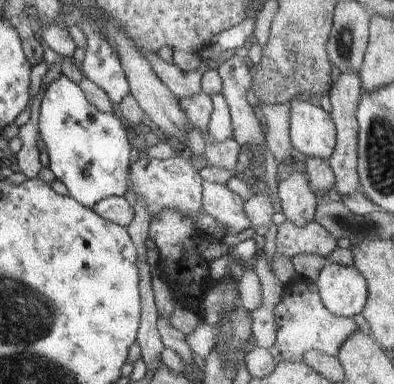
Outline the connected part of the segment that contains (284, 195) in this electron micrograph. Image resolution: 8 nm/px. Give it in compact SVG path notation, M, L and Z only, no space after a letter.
M298 166L296 171L288 179L278 184L278 197L282 203L282 211L287 221L295 223L297 227L303 227L314 221L317 209L317 197L311 191L310 182L301 173L302 167Z

